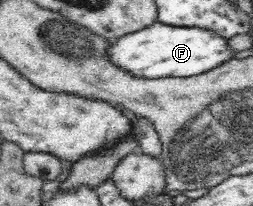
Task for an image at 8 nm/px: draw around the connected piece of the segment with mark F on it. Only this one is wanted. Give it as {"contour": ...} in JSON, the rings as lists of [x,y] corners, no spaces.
{"contour":[[[158,22],[148,29],[124,35],[117,41],[110,49],[111,61],[124,67],[124,70],[129,70],[132,75],[145,79],[192,77],[236,59],[236,52],[229,47],[230,40],[210,29],[200,27],[173,27]]]}

